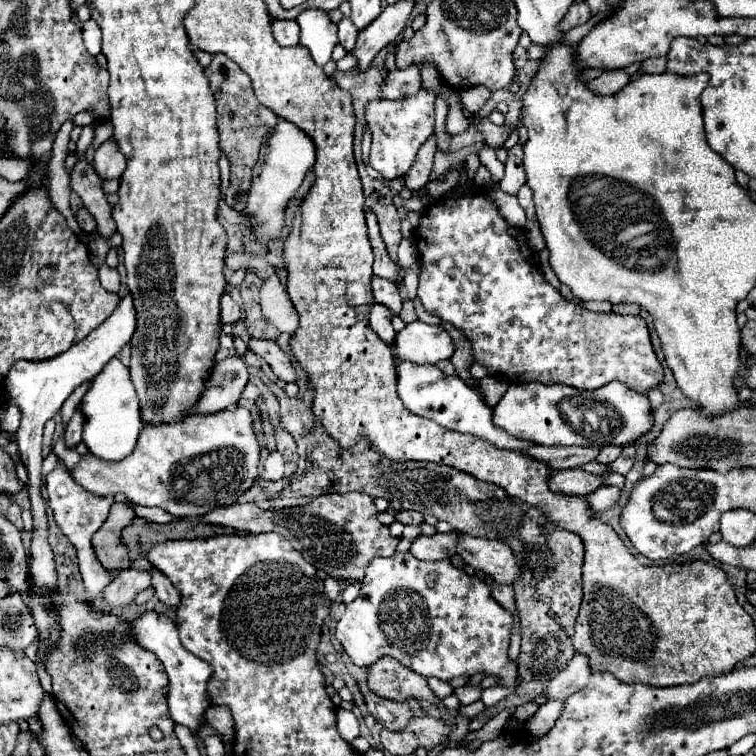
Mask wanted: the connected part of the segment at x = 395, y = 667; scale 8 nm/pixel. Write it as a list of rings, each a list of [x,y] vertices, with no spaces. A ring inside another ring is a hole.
[[[381,659],[369,667],[367,683],[371,693],[389,701],[403,703],[417,699],[431,705],[441,703],[441,699],[429,689],[425,677],[409,671],[407,667],[401,667],[401,663],[393,663],[393,659]]]

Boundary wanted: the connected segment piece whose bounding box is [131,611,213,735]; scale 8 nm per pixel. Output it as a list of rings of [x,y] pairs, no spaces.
[[[149,611],[149,613],[141,615],[141,617],[137,617],[131,623],[131,631],[133,631],[133,637],[137,639],[137,643],[141,643],[147,651],[153,651],[157,655],[157,659],[165,667],[165,673],[169,675],[167,703],[169,703],[171,719],[175,723],[181,723],[181,725],[189,727],[191,735],[197,735],[199,727],[203,723],[205,711],[211,707],[211,697],[207,695],[207,683],[209,683],[209,677],[213,675],[213,667],[207,661],[203,661],[203,659],[195,657],[193,653],[189,653],[181,645],[177,625],[169,617],[165,617],[161,613]]]

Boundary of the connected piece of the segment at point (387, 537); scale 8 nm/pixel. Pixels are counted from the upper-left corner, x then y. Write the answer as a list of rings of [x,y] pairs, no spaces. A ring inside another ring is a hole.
[[[321,495],[305,507],[295,507],[289,511],[257,511],[257,507],[233,505],[211,511],[201,517],[213,525],[233,527],[245,533],[279,533],[293,543],[297,551],[337,581],[363,581],[365,569],[373,557],[391,557],[399,545],[399,539],[389,533],[389,527],[379,523],[377,507],[369,495]]]

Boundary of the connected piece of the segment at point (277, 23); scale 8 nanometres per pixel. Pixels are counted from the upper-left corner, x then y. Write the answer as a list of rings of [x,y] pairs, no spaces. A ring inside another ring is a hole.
[[[275,19],[273,21],[273,35],[275,35],[275,41],[283,47],[297,45],[299,43],[299,25],[297,25],[297,21]]]

